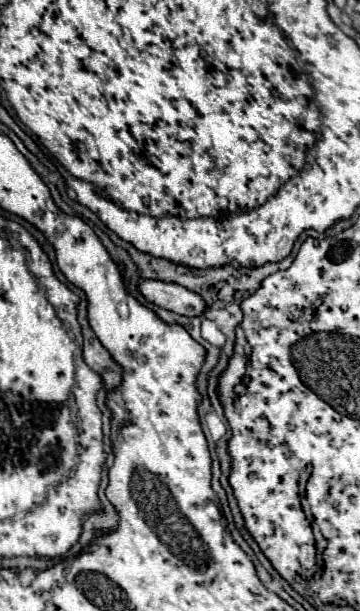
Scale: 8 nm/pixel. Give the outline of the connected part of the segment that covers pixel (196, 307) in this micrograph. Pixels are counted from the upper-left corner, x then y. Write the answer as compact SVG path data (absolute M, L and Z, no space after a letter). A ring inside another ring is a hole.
M140 280L138 290L148 302L160 308L166 308L170 312L176 312L176 314L200 316L206 308L204 300L198 294L178 284L166 284L162 280Z

